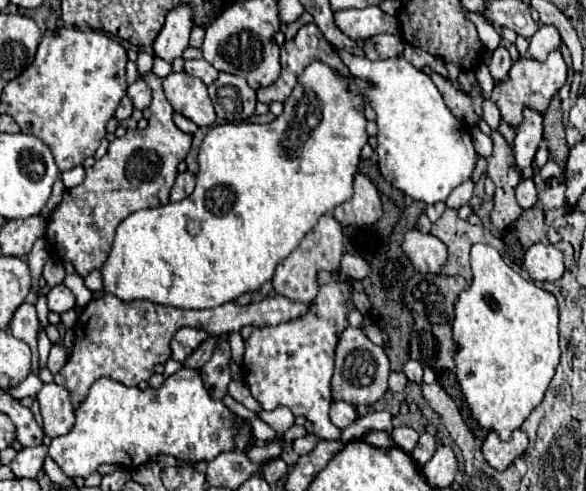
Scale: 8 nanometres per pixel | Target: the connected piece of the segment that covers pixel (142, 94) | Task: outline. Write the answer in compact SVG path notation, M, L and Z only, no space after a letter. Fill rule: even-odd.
M138 78L134 84L130 84L130 86L128 86L128 98L132 100L134 108L144 110L144 108L148 108L148 106L150 106L152 90L150 90L150 86L148 86L142 78Z

